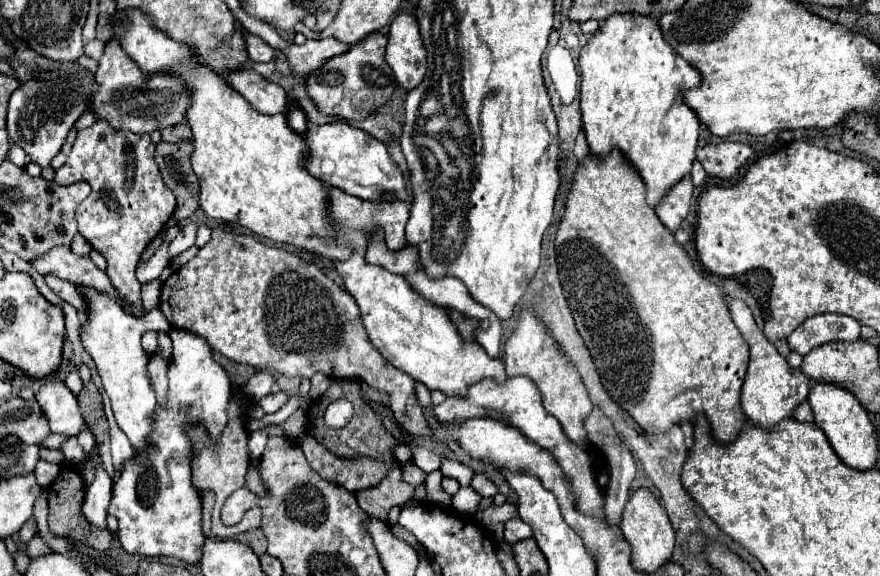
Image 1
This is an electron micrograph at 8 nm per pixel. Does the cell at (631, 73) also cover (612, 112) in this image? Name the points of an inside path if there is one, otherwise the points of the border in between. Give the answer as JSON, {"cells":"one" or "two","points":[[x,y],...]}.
{"cells":"one","points":[[609,89],[603,111],[610,114]]}

